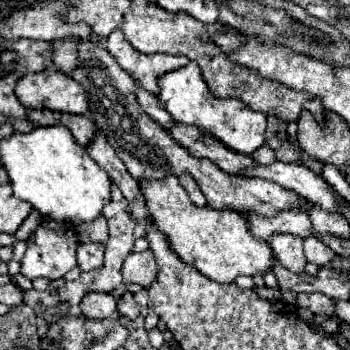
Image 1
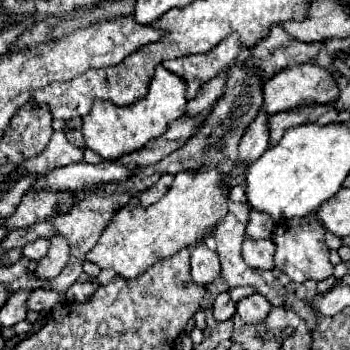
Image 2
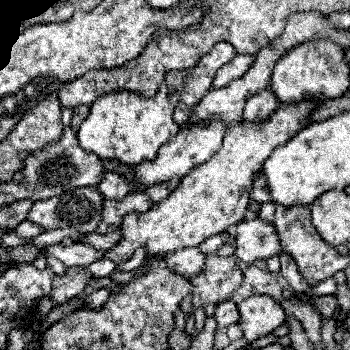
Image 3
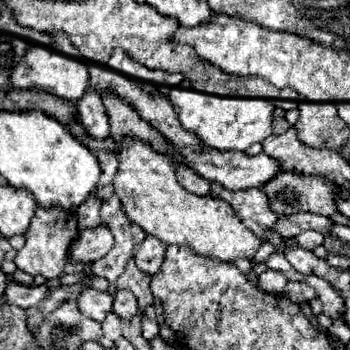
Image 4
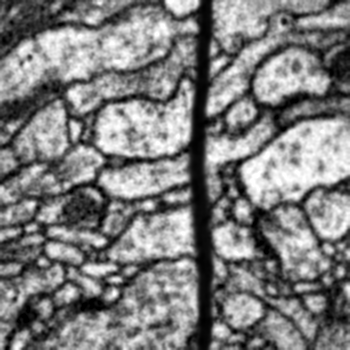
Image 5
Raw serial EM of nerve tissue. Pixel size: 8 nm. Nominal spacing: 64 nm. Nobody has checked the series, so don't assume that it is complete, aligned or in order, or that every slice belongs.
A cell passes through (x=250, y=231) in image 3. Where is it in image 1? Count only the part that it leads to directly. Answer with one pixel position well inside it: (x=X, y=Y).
(x=90, y=256)

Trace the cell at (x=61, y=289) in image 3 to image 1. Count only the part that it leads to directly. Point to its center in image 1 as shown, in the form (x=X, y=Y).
(x=318, y=303)

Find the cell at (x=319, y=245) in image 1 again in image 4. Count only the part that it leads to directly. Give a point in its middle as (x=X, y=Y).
(x=310, y=240)

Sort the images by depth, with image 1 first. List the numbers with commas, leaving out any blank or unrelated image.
1, 2, 4, 5, 3

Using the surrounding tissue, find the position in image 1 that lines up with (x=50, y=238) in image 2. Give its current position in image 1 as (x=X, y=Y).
(x=299, y=238)

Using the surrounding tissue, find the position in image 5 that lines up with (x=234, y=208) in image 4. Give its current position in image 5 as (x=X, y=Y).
(x=128, y=216)

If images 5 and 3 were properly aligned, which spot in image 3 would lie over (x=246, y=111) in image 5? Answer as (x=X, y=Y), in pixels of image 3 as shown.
(x=263, y=113)

